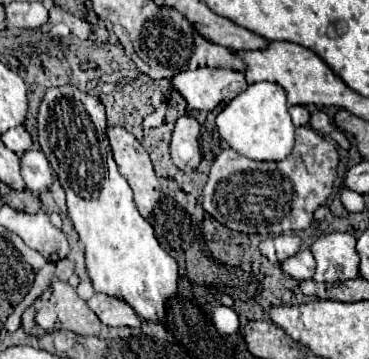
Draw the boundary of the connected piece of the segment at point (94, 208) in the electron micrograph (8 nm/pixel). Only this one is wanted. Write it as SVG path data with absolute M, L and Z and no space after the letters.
M52 87L46 91L46 97L38 113L38 143L50 161L60 185L66 191L68 215L72 225L84 243L84 261L86 273L92 279L96 293L118 297L126 301L142 321L160 323L164 317L164 307L170 297L176 295L178 287L178 263L160 247L154 237L152 225L138 213L132 201L132 189L128 181L118 173L112 149L106 137L106 113L96 97L80 93L76 87Z

